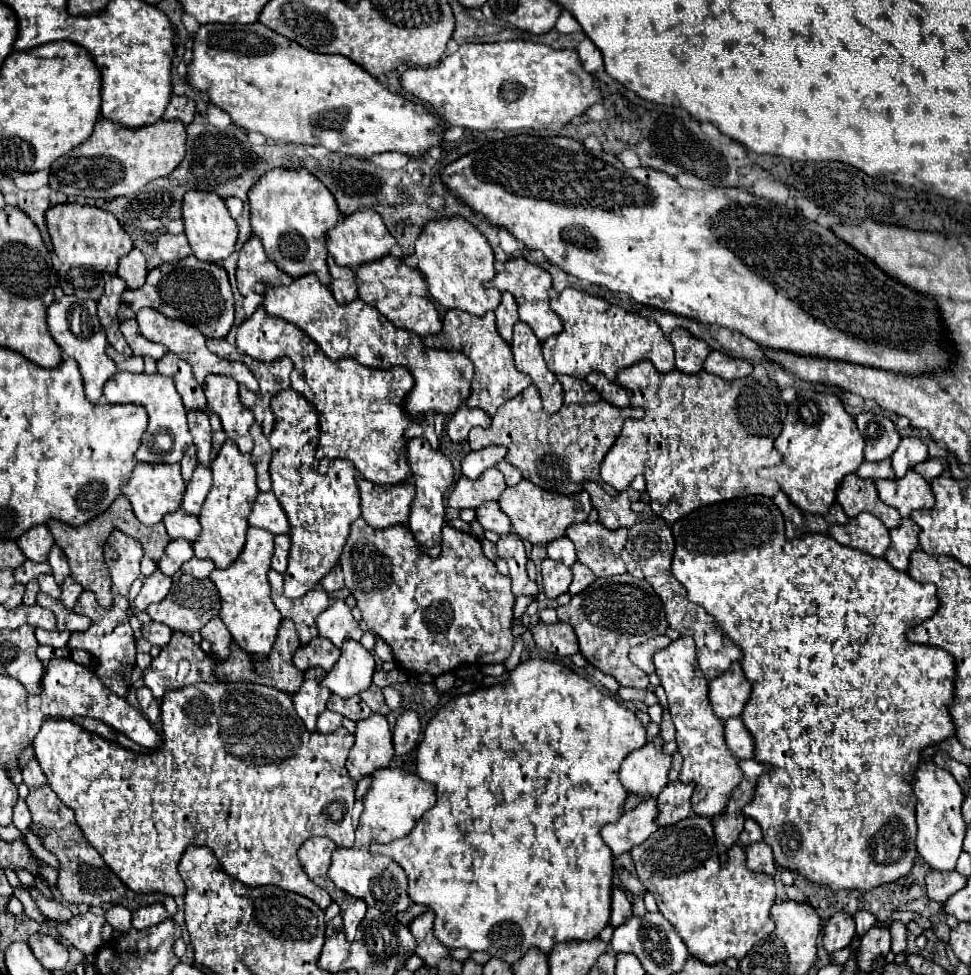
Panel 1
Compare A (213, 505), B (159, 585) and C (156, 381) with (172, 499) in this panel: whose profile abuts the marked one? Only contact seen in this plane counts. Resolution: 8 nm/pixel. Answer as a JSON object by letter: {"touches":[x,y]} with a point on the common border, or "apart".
{"A":"apart","B":"apart","C":{"touches":[158,463]}}

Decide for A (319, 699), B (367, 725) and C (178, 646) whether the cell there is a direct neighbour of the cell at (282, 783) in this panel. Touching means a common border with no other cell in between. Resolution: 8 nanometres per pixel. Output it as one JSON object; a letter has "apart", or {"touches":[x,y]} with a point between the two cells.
{"A":{"touches":[299,717]},"B":{"touches":[347,759]},"C":{"touches":[188,686]}}

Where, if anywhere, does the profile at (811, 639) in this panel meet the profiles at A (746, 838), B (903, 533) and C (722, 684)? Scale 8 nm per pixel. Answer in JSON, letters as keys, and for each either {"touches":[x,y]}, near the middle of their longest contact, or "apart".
{"A":{"touches":[757,824]},"B":{"touches":[893,566]},"C":{"touches":[751,687]}}

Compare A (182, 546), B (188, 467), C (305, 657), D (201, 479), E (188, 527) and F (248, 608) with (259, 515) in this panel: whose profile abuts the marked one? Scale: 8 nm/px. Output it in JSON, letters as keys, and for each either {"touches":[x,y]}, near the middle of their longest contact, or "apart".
{"A":"apart","B":"apart","C":"apart","D":"apart","E":"apart","F":{"touches":[262,529]}}

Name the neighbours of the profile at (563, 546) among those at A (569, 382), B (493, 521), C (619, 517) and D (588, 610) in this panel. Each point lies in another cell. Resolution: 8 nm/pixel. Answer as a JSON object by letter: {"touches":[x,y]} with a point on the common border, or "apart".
{"A":"apart","B":"apart","C":"apart","D":"apart"}

